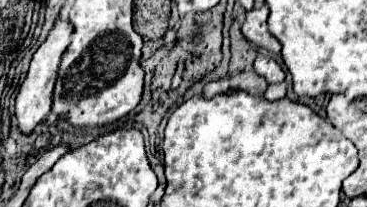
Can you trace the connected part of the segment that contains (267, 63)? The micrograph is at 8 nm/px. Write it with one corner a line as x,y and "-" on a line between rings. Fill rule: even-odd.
258,55
258,59
254,61
254,71
258,75
262,75
268,83
282,83
284,81
284,71
268,55

